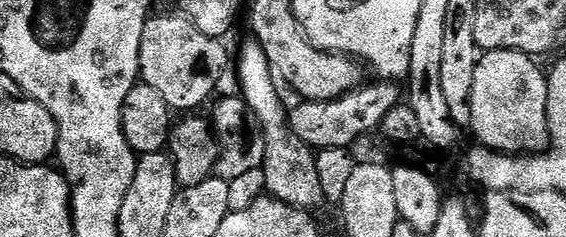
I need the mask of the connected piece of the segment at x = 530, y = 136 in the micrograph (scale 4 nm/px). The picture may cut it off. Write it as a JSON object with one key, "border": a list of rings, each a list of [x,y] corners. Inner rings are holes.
{"border":[[[486,51],[477,62],[475,85],[471,85],[471,128],[477,134],[476,142],[493,151],[506,153],[540,153],[549,141],[549,114],[547,113],[547,75],[536,67],[534,60],[521,51]]]}

